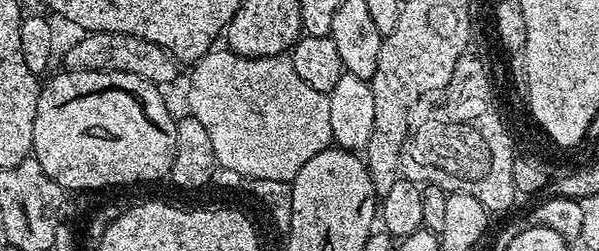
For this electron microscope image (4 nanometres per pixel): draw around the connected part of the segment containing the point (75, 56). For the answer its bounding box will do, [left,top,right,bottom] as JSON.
[64,32,179,87]

